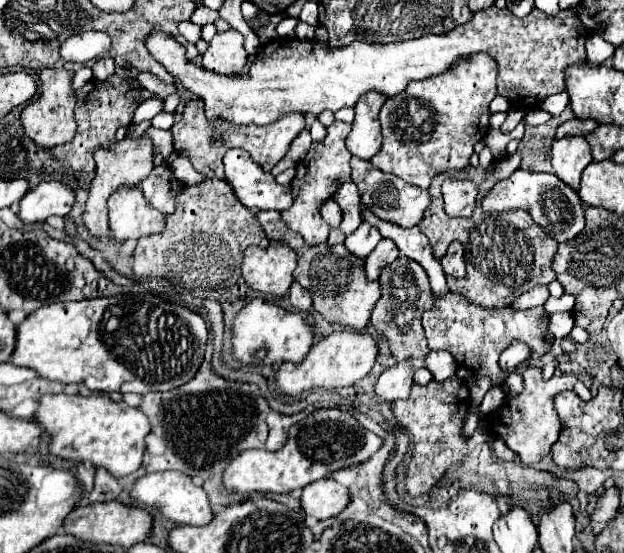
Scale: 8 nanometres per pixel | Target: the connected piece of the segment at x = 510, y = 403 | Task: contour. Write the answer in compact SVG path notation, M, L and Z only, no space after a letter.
M526 367L522 371L522 377L524 377L524 393L518 395L516 399L508 399L500 409L500 417L498 411L492 413L488 417L488 425L494 435L504 439L504 443L508 441L508 447L524 461L524 465L532 465L538 463L544 455L548 455L552 443L558 439L558 417L554 415L552 405L554 395L560 391L574 391L580 397L592 397L592 395L588 387L574 375L562 375L544 381L538 367Z

